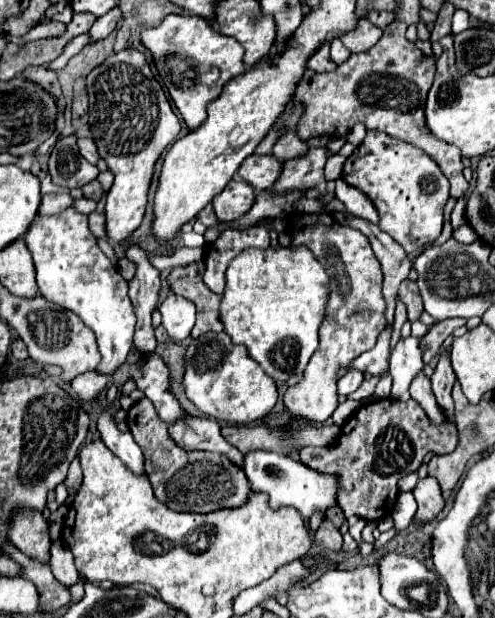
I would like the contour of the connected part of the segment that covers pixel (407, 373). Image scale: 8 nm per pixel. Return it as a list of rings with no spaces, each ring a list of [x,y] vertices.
[[[418,337],[400,339],[390,355],[390,377],[392,377],[392,397],[398,401],[408,401],[408,387],[412,379],[422,371],[422,351],[418,347]]]

